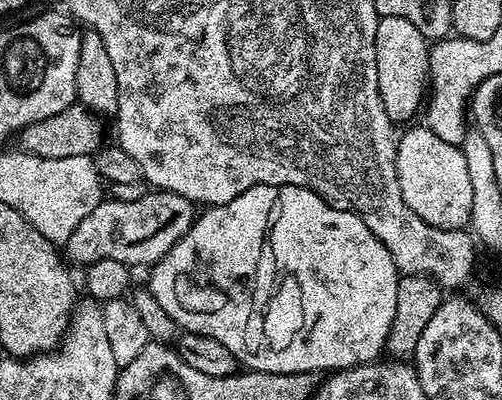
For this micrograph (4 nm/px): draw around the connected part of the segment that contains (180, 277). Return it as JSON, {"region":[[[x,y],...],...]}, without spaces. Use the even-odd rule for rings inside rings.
{"region":[[[259,184],[259,185],[258,185],[258,186],[254,186],[254,187],[253,187],[253,188],[251,188],[251,189],[250,189],[250,190],[246,190],[246,191],[245,191],[245,192],[244,192],[244,193],[243,193],[243,194],[241,194],[241,196],[239,196],[239,197],[238,197],[238,198],[234,198],[234,199],[233,199],[233,200],[231,200],[231,201],[230,201],[230,202],[226,202],[226,203],[225,203],[225,204],[213,204],[213,205],[211,205],[211,206],[208,206],[208,207],[205,207],[205,208],[204,208],[204,209],[203,209],[203,211],[201,211],[201,212],[200,212],[200,213],[199,213],[199,215],[197,215],[197,217],[196,217],[196,219],[195,219],[195,220],[193,220],[193,222],[192,222],[192,225],[191,225],[191,226],[190,226],[190,230],[189,230],[189,231],[188,231],[188,233],[186,233],[186,234],[185,234],[185,235],[184,235],[184,236],[183,236],[183,238],[182,238],[182,239],[181,239],[181,240],[179,240],[179,242],[177,242],[177,244],[176,244],[176,245],[175,245],[175,246],[174,246],[174,247],[172,247],[172,248],[171,248],[171,250],[170,250],[170,251],[168,251],[168,252],[167,252],[167,254],[165,254],[165,256],[163,256],[163,258],[161,258],[161,260],[160,260],[160,261],[158,261],[158,263],[156,263],[156,264],[154,264],[154,265],[151,265],[151,268],[150,268],[150,271],[149,271],[149,272],[152,272],[152,273],[150,273],[150,274],[149,274],[149,276],[148,276],[148,281],[146,281],[146,287],[147,287],[147,289],[148,289],[148,291],[149,291],[149,292],[152,292],[152,293],[153,293],[153,294],[154,294],[154,298],[156,298],[156,299],[157,299],[157,300],[158,300],[158,306],[162,306],[162,310],[166,310],[166,314],[170,314],[170,318],[171,318],[171,319],[172,319],[172,320],[173,320],[173,321],[174,321],[174,322],[175,322],[175,323],[176,323],[176,326],[177,326],[177,329],[180,329],[180,330],[183,330],[183,331],[186,331],[186,332],[193,332],[193,333],[194,333],[194,334],[202,334],[202,335],[203,335],[203,336],[205,336],[205,337],[206,337],[206,338],[214,338],[214,342],[222,342],[222,346],[226,346],[226,350],[230,350],[230,354],[234,354],[234,358],[235,358],[235,359],[236,359],[236,362],[237,362],[237,365],[240,365],[240,366],[243,366],[243,367],[244,367],[244,368],[245,368],[245,369],[248,369],[248,370],[251,370],[251,371],[253,371],[253,372],[269,372],[269,373],[270,373],[270,374],[294,374],[294,373],[295,373],[295,372],[314,372],[314,373],[320,373],[320,374],[331,374],[331,373],[333,373],[333,372],[335,372],[335,371],[337,371],[337,370],[343,370],[343,369],[346,369],[346,368],[353,368],[353,367],[354,367],[354,365],[356,365],[356,364],[370,364],[370,363],[373,363],[373,361],[375,361],[375,360],[376,360],[376,359],[377,359],[377,357],[379,357],[379,356],[376,356],[376,355],[378,355],[378,354],[379,354],[379,352],[381,352],[381,353],[383,353],[383,352],[384,352],[384,351],[385,351],[385,348],[386,348],[386,345],[387,345],[387,342],[388,342],[388,335],[389,335],[389,334],[390,334],[390,326],[391,326],[391,325],[392,325],[392,323],[393,323],[393,322],[394,322],[394,314],[395,314],[395,313],[396,313],[396,307],[397,307],[397,306],[398,306],[398,282],[399,282],[399,281],[400,281],[400,277],[401,277],[401,275],[402,275],[402,273],[401,273],[401,272],[400,272],[400,271],[398,271],[398,270],[397,270],[397,269],[396,269],[396,263],[394,263],[394,261],[392,261],[392,259],[391,259],[391,258],[390,258],[390,250],[386,250],[386,246],[382,246],[382,242],[378,242],[378,238],[376,238],[376,237],[375,237],[375,236],[374,236],[374,234],[373,234],[373,233],[372,233],[372,231],[371,231],[371,230],[370,230],[370,226],[366,226],[366,222],[362,222],[362,218],[358,218],[358,214],[354,214],[354,213],[353,213],[353,212],[347,212],[347,211],[346,211],[346,210],[338,210],[338,209],[337,209],[337,208],[336,208],[336,207],[335,207],[335,206],[333,206],[333,204],[327,204],[327,202],[325,202],[325,201],[324,201],[324,200],[323,200],[323,198],[321,198],[321,197],[320,197],[320,195],[319,195],[319,194],[317,194],[317,193],[316,193],[316,192],[315,192],[315,191],[314,191],[314,190],[310,190],[310,189],[309,189],[309,188],[303,188],[303,187],[302,187],[302,186],[286,186],[286,185],[285,185],[285,184]],[[276,194],[278,194],[278,200],[280,200],[280,206],[282,206],[282,234],[284,234],[284,236],[282,236],[282,240],[284,240],[284,252],[288,252],[288,256],[290,256],[290,258],[288,258],[288,260],[290,260],[290,274],[298,274],[298,276],[290,276],[290,280],[286,280],[286,284],[284,284],[284,290],[282,290],[282,298],[290,298],[290,296],[292,296],[292,298],[294,298],[294,294],[296,294],[296,306],[298,306],[298,308],[296,308],[296,310],[300,310],[300,312],[296,312],[296,318],[294,318],[294,316],[292,316],[292,318],[280,318],[280,320],[278,320],[278,318],[268,318],[268,324],[266,324],[266,326],[268,326],[268,330],[274,330],[274,332],[276,332],[276,334],[264,334],[264,336],[262,336],[262,334],[258,334],[258,332],[250,332],[250,336],[248,336],[248,334],[242,334],[242,330],[240,330],[240,328],[242,328],[242,320],[246,320],[246,316],[244,316],[244,314],[246,314],[246,310],[248,310],[248,280],[250,280],[250,270],[252,270],[252,266],[254,266],[254,260],[256,260],[256,254],[258,254],[258,248],[260,248],[260,240],[262,240],[262,230],[264,230],[264,224],[266,224],[266,218],[268,218],[268,212],[270,212],[270,206],[272,206],[272,202],[274,202],[274,198],[276,198]]]}

